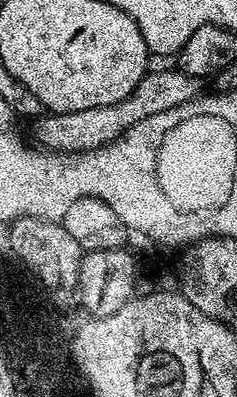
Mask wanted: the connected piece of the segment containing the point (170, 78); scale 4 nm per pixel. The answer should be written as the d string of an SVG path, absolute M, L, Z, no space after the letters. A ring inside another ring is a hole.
M179 68L154 70L145 73L144 78L138 80L134 92L130 92L130 96L126 96L126 100L118 104L106 104L102 108L86 108L82 112L69 114L49 113L41 117L35 123L36 138L41 142L37 143L48 152L73 154L77 150L93 150L120 137L134 124L150 116L158 116L158 112L166 112L170 108L178 108L182 104L194 101L195 98L201 97L203 90L200 89L206 86L205 79L192 78L188 74L183 74Z

